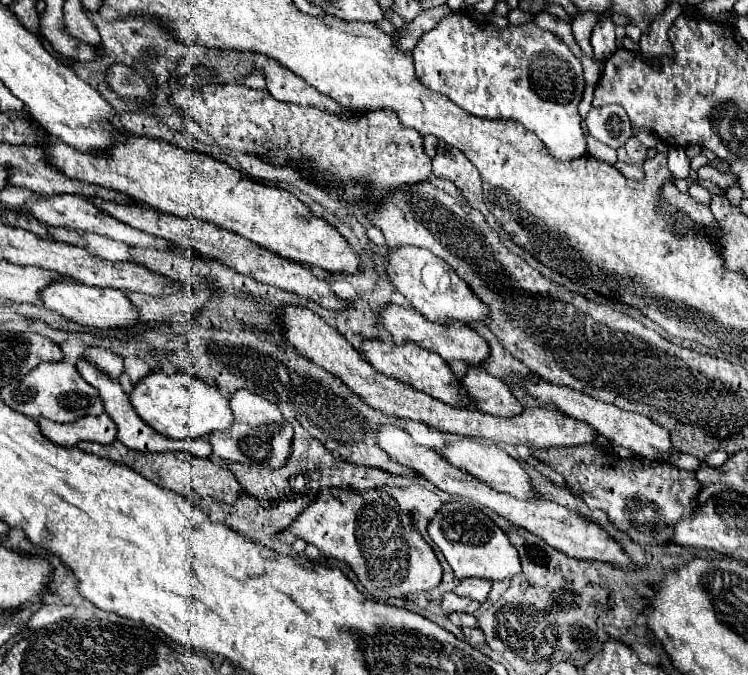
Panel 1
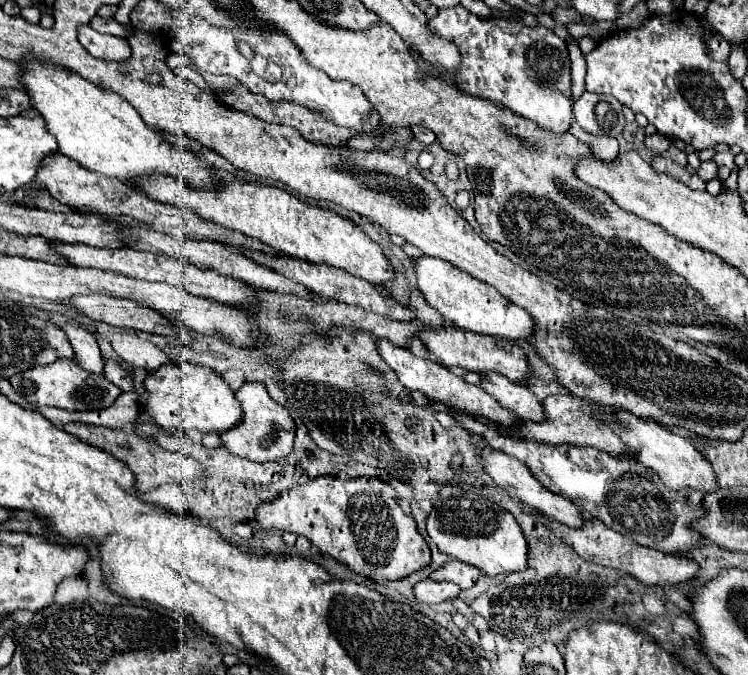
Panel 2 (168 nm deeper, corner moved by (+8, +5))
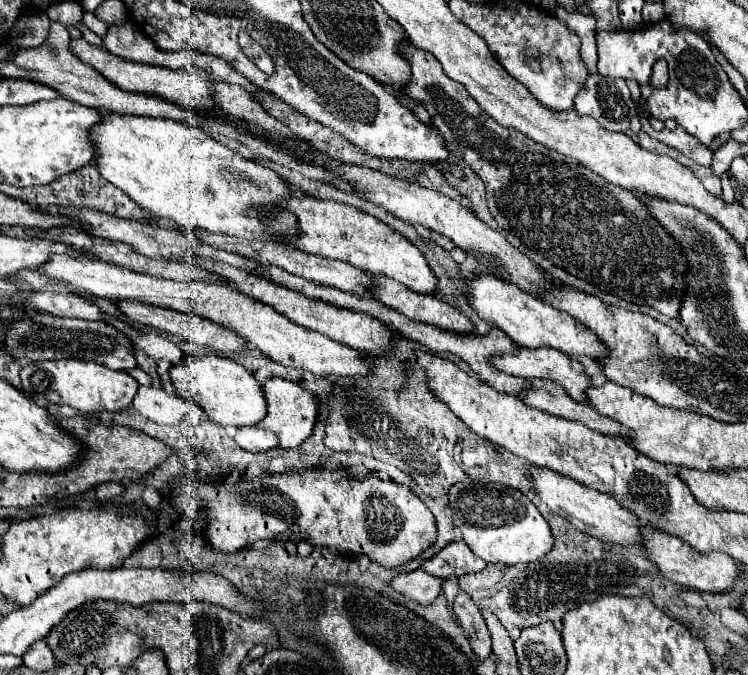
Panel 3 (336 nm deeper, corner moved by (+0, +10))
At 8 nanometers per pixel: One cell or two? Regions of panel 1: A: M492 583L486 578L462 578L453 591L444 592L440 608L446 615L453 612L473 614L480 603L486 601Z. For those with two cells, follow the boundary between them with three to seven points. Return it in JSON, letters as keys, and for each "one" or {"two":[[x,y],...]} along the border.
{"A":{"two":[[452,591],[460,596],[471,597],[479,603]]}}

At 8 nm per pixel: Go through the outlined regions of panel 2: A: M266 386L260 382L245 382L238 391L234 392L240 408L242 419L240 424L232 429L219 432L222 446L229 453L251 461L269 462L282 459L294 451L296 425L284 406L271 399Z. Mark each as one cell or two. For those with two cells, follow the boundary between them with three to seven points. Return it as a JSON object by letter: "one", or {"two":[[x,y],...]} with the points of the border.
{"A":"one"}

